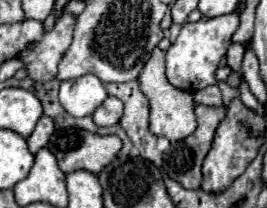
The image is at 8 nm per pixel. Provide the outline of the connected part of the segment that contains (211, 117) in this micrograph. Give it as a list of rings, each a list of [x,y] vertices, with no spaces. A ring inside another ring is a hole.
[[[196,105],[198,127],[192,135],[172,143],[170,151],[164,153],[164,171],[170,179],[178,181],[186,189],[198,189],[202,183],[202,161],[212,147],[216,127],[224,119],[226,107]]]

